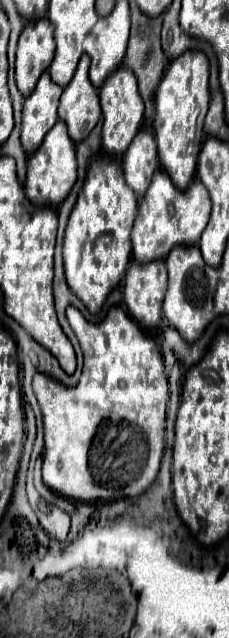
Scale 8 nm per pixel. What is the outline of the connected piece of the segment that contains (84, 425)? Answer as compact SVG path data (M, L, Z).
M75 307L67 309L67 319L85 357L81 381L67 389L41 373L33 379L45 423L43 481L55 493L85 503L135 497L155 481L165 447L169 387L161 351L121 307L113 307L99 325L85 321Z

